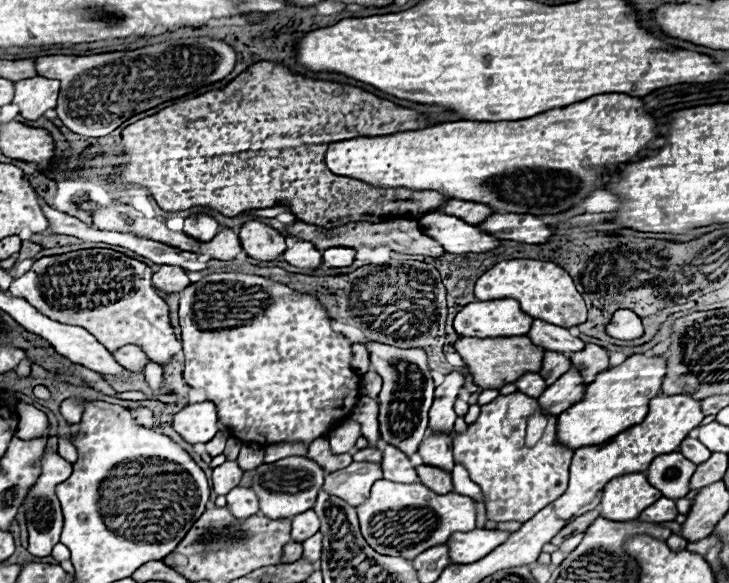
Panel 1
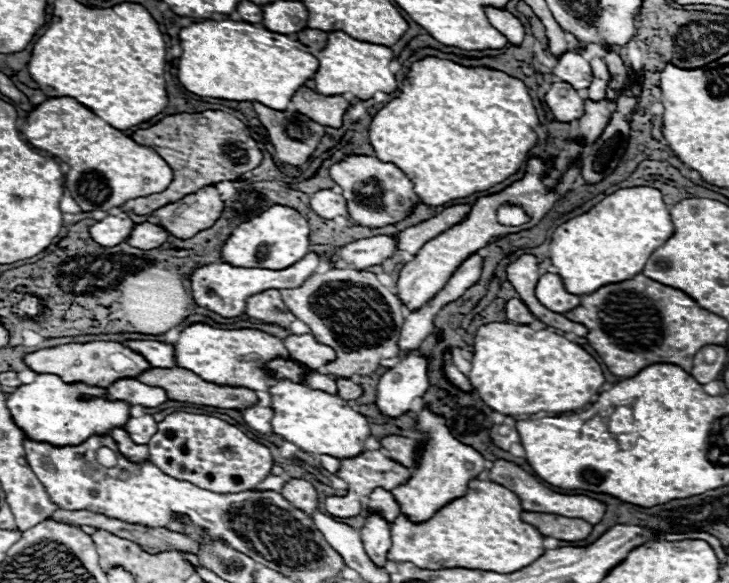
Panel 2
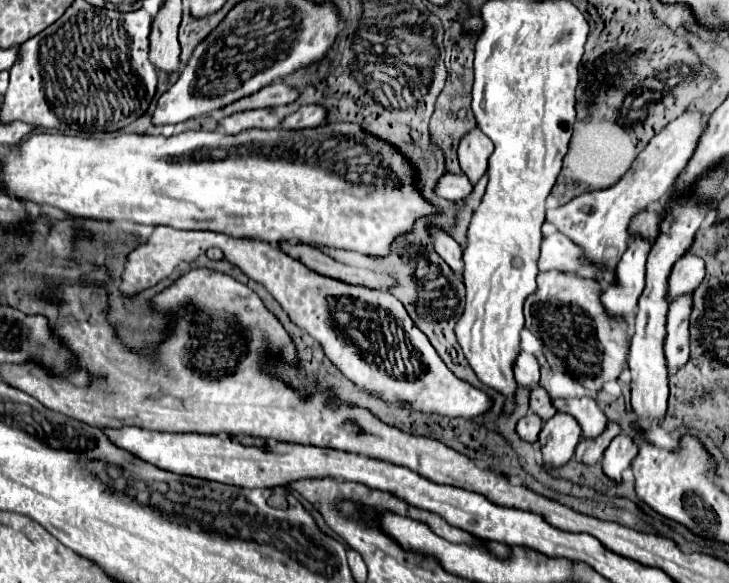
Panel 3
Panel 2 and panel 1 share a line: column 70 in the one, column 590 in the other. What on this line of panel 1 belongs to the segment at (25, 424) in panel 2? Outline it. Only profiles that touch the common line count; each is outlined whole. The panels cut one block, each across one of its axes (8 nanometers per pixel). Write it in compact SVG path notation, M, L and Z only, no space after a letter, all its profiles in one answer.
M632 354L620 366L600 372L596 380L588 384L584 400L558 416L560 444L568 444L574 450L580 446L604 444L606 440L612 440L620 432L640 424L648 414L650 400L660 394L664 376L666 376L666 358L646 354Z

